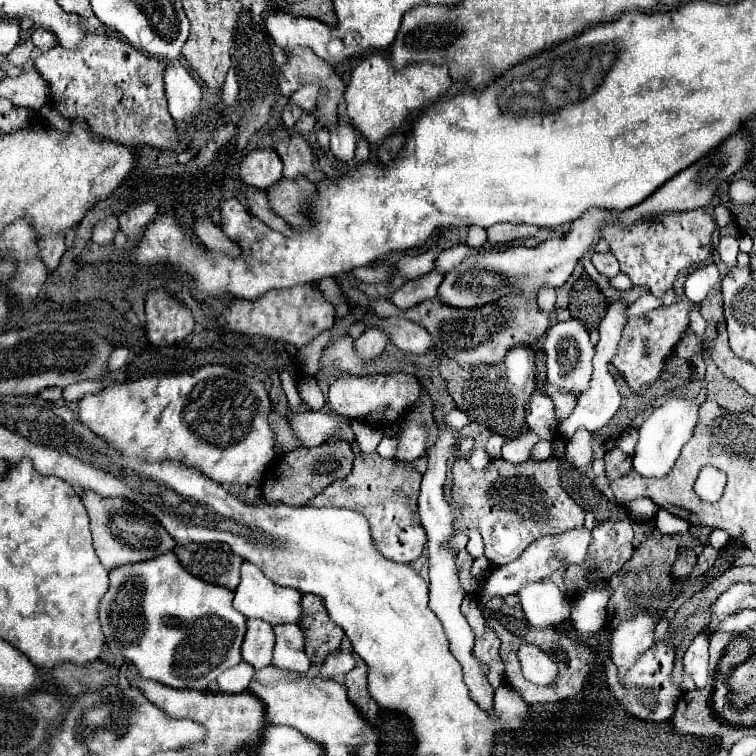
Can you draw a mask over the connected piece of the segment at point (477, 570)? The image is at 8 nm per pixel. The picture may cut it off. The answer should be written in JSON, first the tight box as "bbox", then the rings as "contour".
{"bbox":[471,557,491,579],"contour":[[[481,557],[481,559],[473,561],[471,575],[475,577],[475,579],[485,579],[489,573],[491,573],[491,563],[488,559]]]}

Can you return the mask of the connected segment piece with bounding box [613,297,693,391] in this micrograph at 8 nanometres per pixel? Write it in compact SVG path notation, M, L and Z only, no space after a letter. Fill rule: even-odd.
M685 297L683 301L679 301L671 307L659 307L641 317L633 317L627 321L627 325L623 329L623 337L619 341L617 355L613 357L613 365L625 377L625 381L629 383L629 387L633 391L641 391L643 387L647 387L661 375L661 371L665 369L665 359L673 353L677 341L689 327L691 305L693 303Z

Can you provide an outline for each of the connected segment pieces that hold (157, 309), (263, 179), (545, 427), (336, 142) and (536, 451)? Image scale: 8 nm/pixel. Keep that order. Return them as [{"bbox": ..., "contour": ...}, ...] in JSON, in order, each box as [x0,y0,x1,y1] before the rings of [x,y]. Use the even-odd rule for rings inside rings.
[{"bbox":[145,289,193,345],"contour":[[[153,289],[145,297],[147,339],[153,345],[173,345],[193,331],[191,311],[165,289]]]},{"bbox":[239,149,281,191],"contour":[[[255,149],[243,159],[239,175],[245,185],[267,191],[281,179],[281,169],[281,159],[273,149]]]},{"bbox":[525,385,557,439],"contour":[[[537,385],[537,389],[533,391],[533,397],[531,397],[531,401],[527,403],[525,413],[527,413],[527,425],[529,425],[531,431],[535,431],[541,439],[551,439],[551,437],[553,437],[553,433],[555,433],[555,429],[557,429],[557,419],[555,419],[555,411],[553,411],[553,401],[551,401],[551,397],[547,397],[547,393],[543,393],[543,389],[539,389],[539,385]]]},{"bbox":[331,123,355,163],"contour":[[[339,123],[331,131],[331,153],[337,161],[347,163],[353,159],[355,153],[355,129],[349,123]]]},{"bbox":[531,441,553,461],"contour":[[[539,441],[531,451],[531,459],[535,461],[543,461],[552,456],[553,448],[551,441]]]}]

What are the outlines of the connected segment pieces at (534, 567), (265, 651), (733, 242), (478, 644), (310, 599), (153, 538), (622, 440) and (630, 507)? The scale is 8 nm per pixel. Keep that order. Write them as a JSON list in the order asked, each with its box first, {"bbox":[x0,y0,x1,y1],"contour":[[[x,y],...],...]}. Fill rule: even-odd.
[{"bbox":[481,527,591,599],"contour":[[[579,527],[579,529],[571,529],[559,535],[547,535],[541,537],[537,541],[533,541],[519,559],[495,567],[493,573],[487,577],[487,581],[483,583],[481,589],[481,599],[487,597],[495,597],[495,595],[509,595],[509,593],[519,593],[519,589],[523,589],[529,583],[535,581],[543,581],[547,577],[551,577],[555,571],[567,567],[567,565],[581,565],[589,553],[589,543],[591,543],[591,531],[587,527]]]},{"bbox":[241,619,273,671],"contour":[[[247,619],[247,633],[241,645],[241,655],[255,671],[271,665],[273,645],[273,627],[261,619]]]},{"bbox":[717,235,737,265],"contour":[[[723,235],[721,239],[719,239],[719,245],[717,245],[717,253],[719,253],[719,257],[721,257],[721,261],[725,263],[725,265],[735,265],[737,263],[737,239],[735,237],[731,237],[731,235]]]},{"bbox":[473,629,501,667],"contour":[[[487,629],[487,633],[481,639],[475,639],[473,653],[475,653],[475,659],[483,667],[499,661],[501,657],[499,657],[499,639],[497,639],[497,635],[491,629]]]},{"bbox":[299,595,345,677],"contour":[[[303,595],[301,609],[303,615],[299,627],[305,633],[305,653],[311,661],[311,671],[307,671],[305,675],[313,677],[321,667],[321,661],[325,661],[329,653],[339,649],[345,633],[329,619],[327,609],[317,595]]]},{"bbox":[81,489,175,569],"contour":[[[91,489],[81,491],[81,501],[91,519],[91,533],[95,541],[95,551],[105,569],[113,569],[117,565],[137,563],[153,559],[161,553],[167,553],[175,547],[173,537],[163,529],[163,525],[137,503],[123,497],[101,497]],[[139,507],[139,509],[133,509]]]},{"bbox":[618,428,638,450],"contour":[[[630,428],[618,439],[618,447],[621,450],[634,450],[638,438],[638,428]]]},{"bbox":[627,499,657,523],"contour":[[[635,499],[635,501],[627,503],[627,511],[629,511],[633,521],[641,523],[641,521],[653,519],[653,515],[657,511],[657,505],[651,499]]]}]

